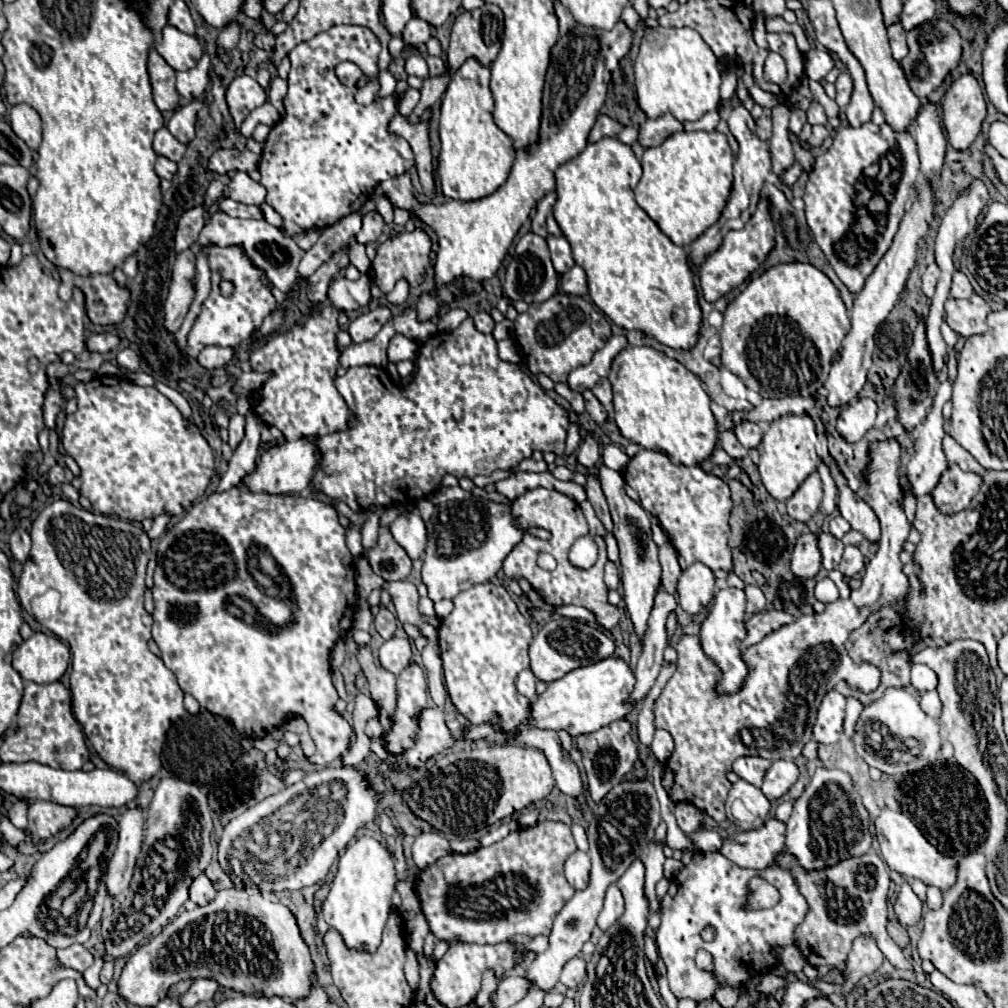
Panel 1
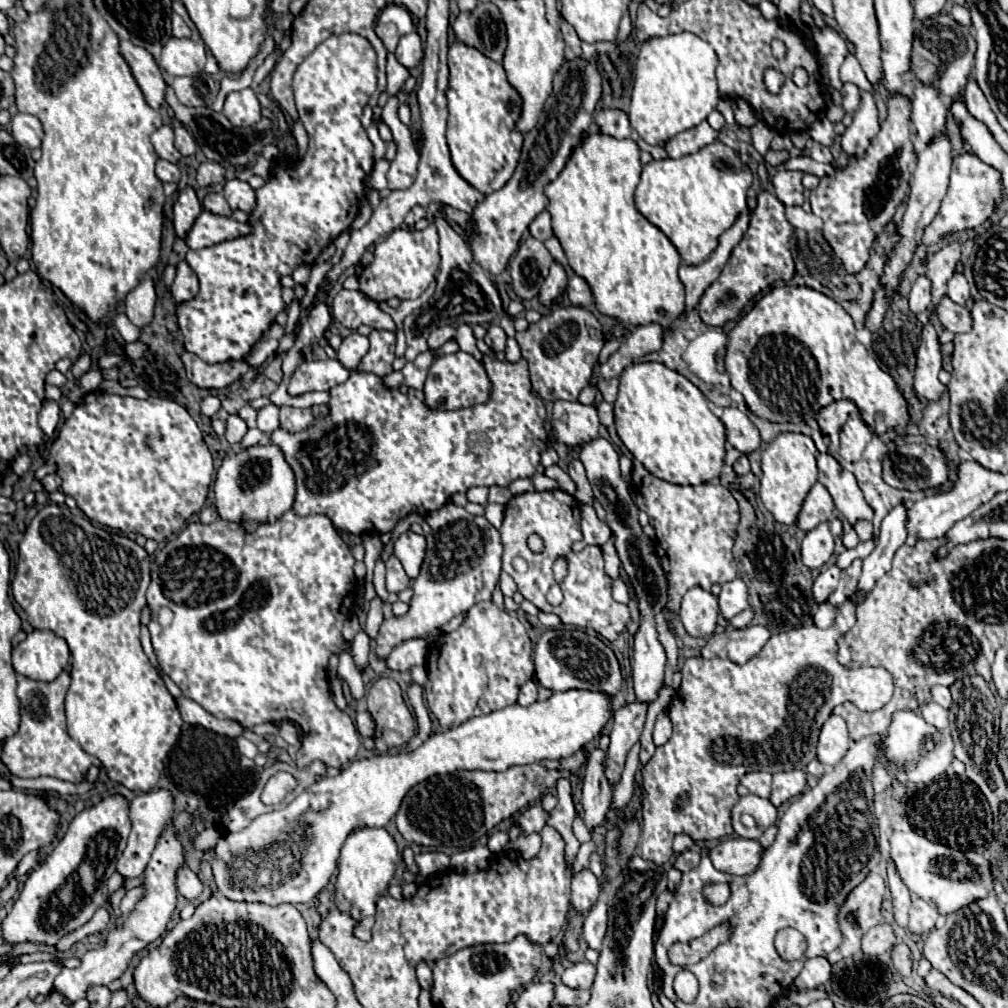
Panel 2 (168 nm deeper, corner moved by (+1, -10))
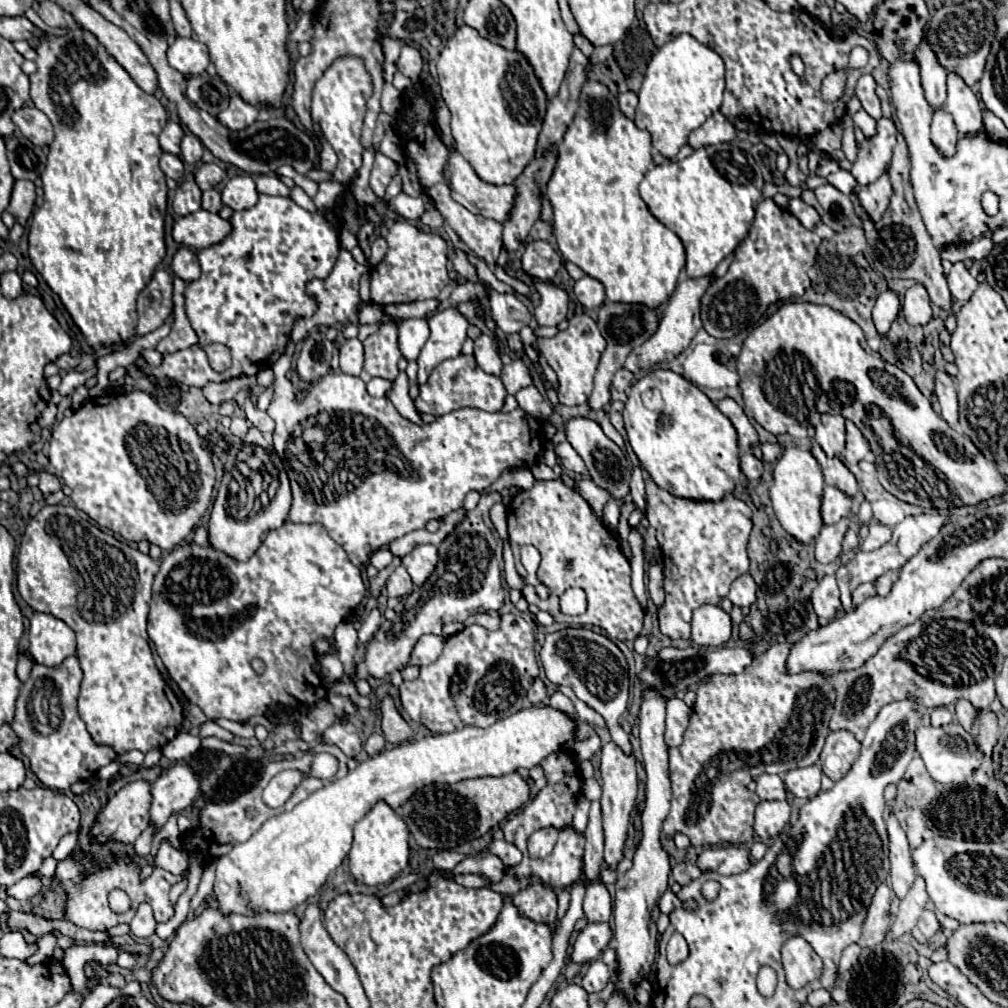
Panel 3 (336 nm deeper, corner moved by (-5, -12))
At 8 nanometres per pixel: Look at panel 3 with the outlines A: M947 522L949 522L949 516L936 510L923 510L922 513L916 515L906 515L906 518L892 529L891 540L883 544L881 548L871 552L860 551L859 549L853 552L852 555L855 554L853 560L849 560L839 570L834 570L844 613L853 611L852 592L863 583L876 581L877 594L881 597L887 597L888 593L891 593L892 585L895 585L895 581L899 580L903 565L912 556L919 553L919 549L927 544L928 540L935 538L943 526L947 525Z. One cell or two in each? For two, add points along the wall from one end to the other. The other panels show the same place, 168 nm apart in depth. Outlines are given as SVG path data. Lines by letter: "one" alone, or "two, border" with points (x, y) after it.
A: two, border (900, 569), (887, 570), (876, 581)

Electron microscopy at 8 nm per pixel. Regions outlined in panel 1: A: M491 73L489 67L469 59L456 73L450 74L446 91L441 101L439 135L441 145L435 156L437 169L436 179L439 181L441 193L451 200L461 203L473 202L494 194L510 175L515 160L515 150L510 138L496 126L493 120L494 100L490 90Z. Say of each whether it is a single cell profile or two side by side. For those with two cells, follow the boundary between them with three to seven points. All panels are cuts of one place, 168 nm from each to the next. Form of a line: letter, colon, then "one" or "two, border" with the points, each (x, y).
A: one

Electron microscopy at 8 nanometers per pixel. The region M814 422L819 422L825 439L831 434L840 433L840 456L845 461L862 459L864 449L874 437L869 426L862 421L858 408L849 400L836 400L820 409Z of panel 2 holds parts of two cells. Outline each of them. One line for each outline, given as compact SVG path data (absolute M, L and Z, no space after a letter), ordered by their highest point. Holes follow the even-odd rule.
M845 399L836 400L832 405L827 405L816 414L814 422L819 422L819 428L824 437L828 438L831 434L841 433L847 418L853 411L858 411L853 402Z
M853 411L840 433L840 456L845 461L857 462L862 459L862 453L873 437L858 411Z

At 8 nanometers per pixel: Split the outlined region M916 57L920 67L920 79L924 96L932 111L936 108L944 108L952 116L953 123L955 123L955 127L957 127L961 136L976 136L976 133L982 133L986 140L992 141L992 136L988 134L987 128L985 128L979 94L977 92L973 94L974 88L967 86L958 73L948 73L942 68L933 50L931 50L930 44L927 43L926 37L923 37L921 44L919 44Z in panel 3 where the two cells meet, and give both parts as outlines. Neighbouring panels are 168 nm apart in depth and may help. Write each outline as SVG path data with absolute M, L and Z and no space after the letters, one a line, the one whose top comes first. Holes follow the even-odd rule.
M923 37L916 51L917 62L920 67L921 85L924 96L932 111L944 108L947 102L948 72L939 64L926 37Z
M948 73L947 102L944 109L952 116L961 136L976 136L976 133L982 133L986 140L992 141L982 117L981 99L979 94L973 94L973 91L974 88L967 86L958 73Z

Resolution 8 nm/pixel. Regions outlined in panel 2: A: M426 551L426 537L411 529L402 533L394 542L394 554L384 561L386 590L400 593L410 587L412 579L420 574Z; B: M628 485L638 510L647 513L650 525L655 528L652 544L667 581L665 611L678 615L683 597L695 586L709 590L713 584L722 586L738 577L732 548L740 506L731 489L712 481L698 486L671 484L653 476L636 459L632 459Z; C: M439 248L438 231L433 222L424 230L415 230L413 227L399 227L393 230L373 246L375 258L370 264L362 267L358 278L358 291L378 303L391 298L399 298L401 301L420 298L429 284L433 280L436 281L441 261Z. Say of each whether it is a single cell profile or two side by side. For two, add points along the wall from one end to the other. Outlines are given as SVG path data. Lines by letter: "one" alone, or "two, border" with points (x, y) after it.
A: two, border (393, 555), (399, 560), (405, 573), (411, 579)
B: one
C: one

